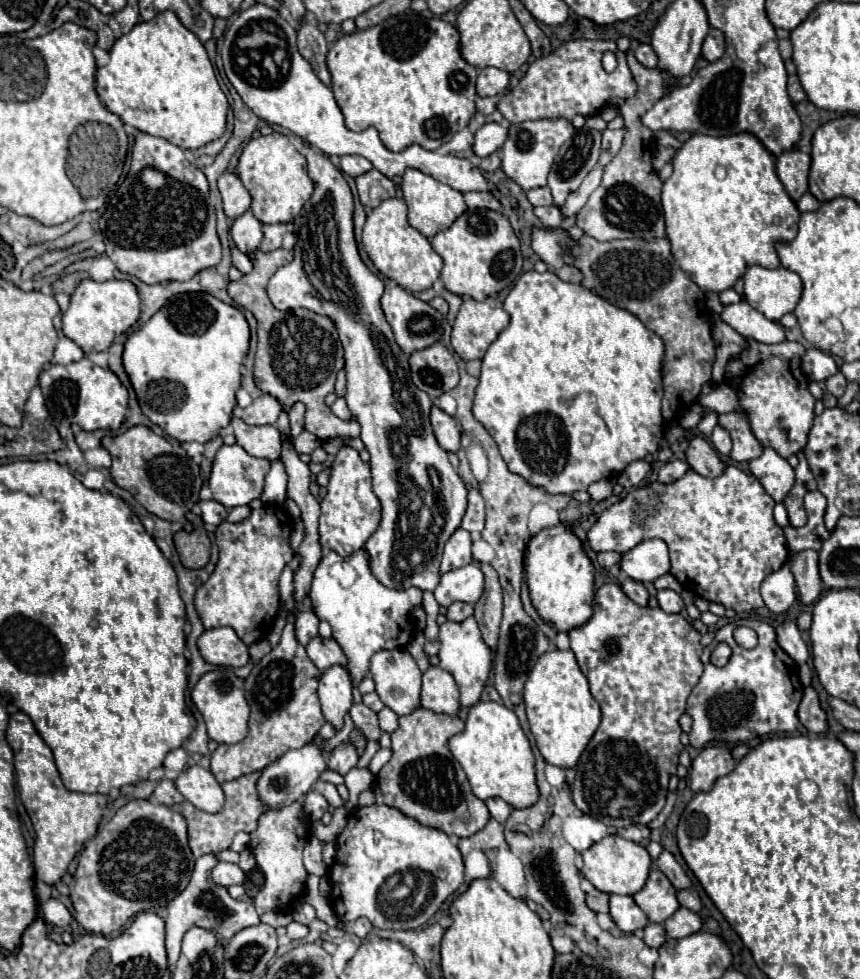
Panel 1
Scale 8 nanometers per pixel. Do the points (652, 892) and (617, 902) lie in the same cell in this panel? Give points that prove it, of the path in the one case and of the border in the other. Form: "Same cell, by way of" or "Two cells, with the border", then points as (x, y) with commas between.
Two cells, with the border (632, 896), (634, 902), (636, 902), (636, 904), (641, 908), (641, 911), (644, 911), (644, 914), (648, 917), (649, 923)

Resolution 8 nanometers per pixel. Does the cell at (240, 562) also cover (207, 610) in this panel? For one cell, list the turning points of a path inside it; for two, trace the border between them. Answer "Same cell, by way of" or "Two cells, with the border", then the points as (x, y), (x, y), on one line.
Same cell, by way of (232, 584), (225, 606)

